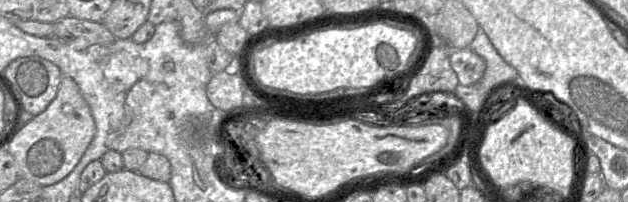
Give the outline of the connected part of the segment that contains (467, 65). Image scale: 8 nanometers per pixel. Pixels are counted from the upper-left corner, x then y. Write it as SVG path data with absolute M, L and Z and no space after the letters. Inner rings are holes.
M469 47L450 51L450 64L459 84L469 86L478 82L486 69L485 60Z

